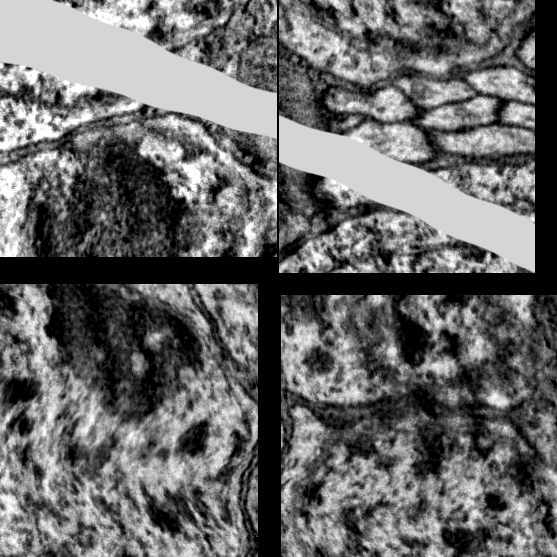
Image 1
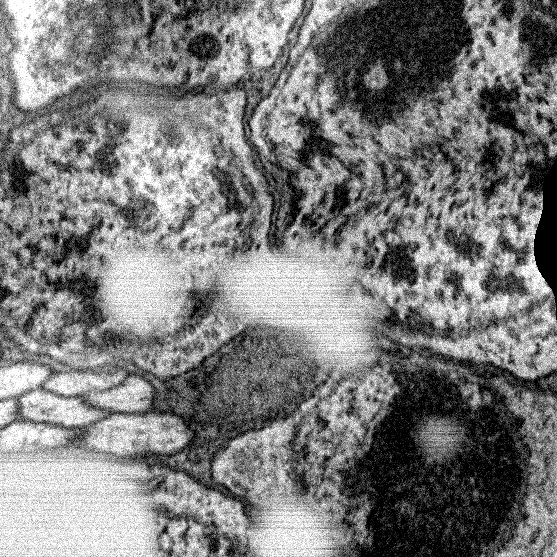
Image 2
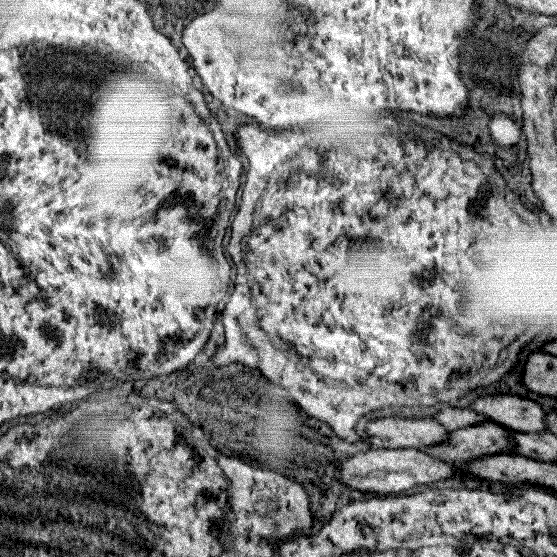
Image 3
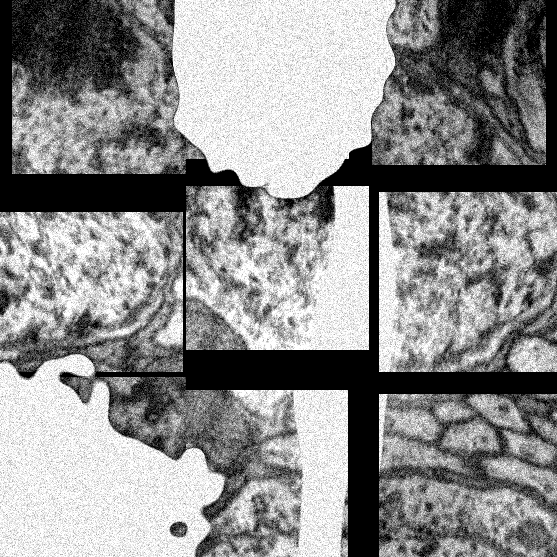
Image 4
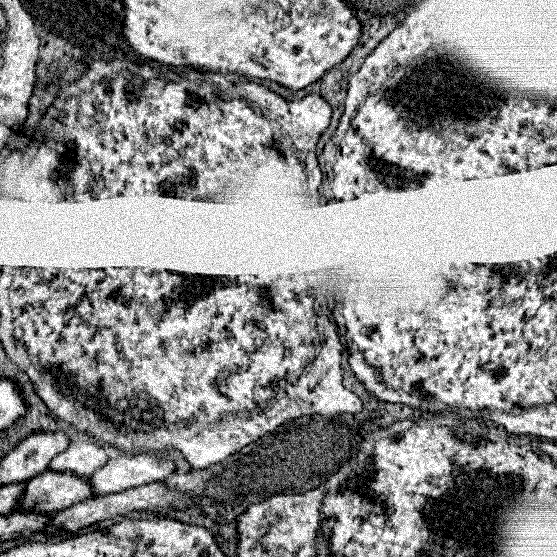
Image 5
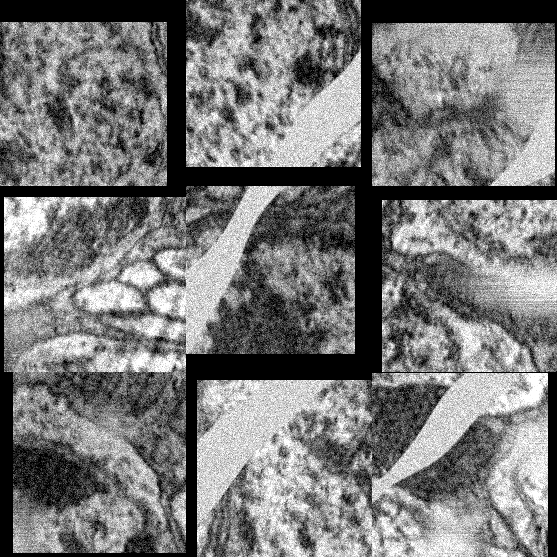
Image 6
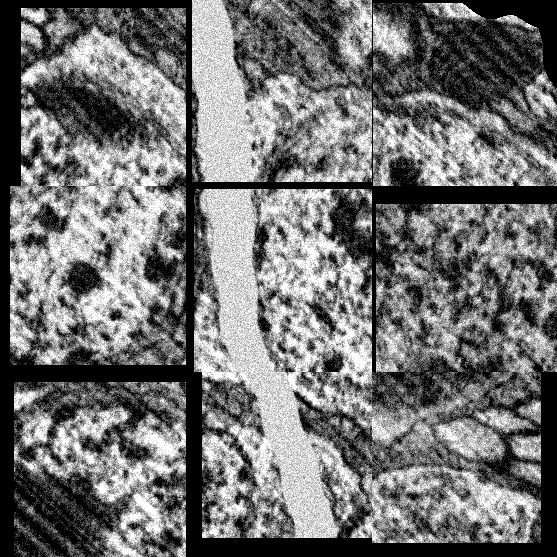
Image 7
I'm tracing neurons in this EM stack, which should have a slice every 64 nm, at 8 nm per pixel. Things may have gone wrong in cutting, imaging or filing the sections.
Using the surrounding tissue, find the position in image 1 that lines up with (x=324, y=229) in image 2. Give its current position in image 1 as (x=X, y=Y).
(x=194, y=533)

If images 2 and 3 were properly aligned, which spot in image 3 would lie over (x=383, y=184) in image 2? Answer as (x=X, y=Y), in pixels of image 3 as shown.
(x=116, y=235)

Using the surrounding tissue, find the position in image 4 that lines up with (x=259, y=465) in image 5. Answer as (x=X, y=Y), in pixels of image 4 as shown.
(x=214, y=412)

